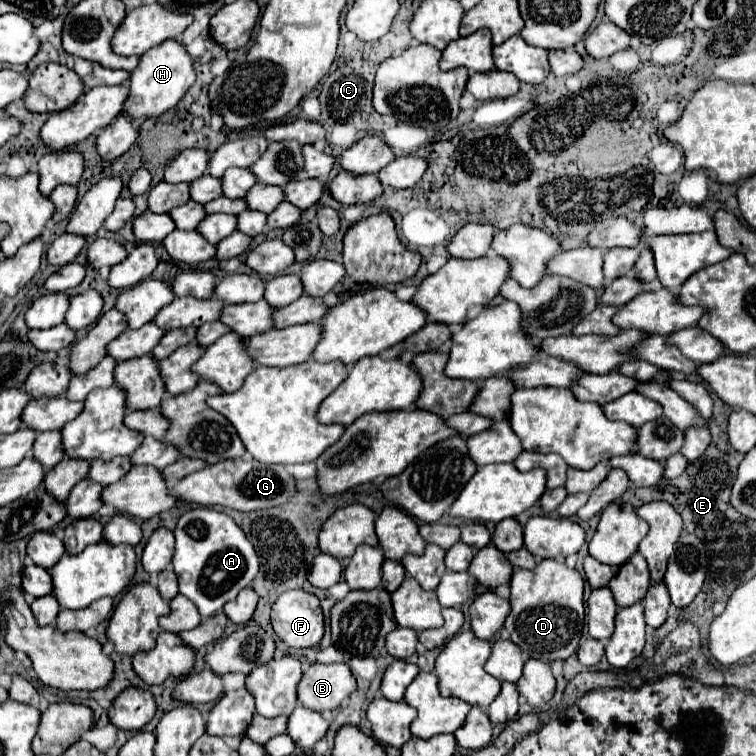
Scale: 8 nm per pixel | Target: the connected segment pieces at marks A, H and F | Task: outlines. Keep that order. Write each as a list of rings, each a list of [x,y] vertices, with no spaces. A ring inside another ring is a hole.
[[[192,509],[186,511],[174,529],[174,573],[178,575],[180,593],[196,603],[202,617],[218,613],[224,603],[232,601],[240,589],[248,587],[258,573],[258,557],[244,531],[234,523],[232,517],[214,509]]]
[[[168,41],[160,47],[154,47],[154,51],[146,51],[140,57],[138,67],[130,73],[130,95],[124,101],[122,113],[126,113],[134,125],[140,125],[150,117],[160,117],[168,109],[176,107],[194,79],[196,73],[192,67],[192,57],[188,55],[186,47],[182,47],[178,41]]]
[[[302,589],[286,591],[272,607],[272,627],[288,647],[316,647],[324,635],[318,599]]]

